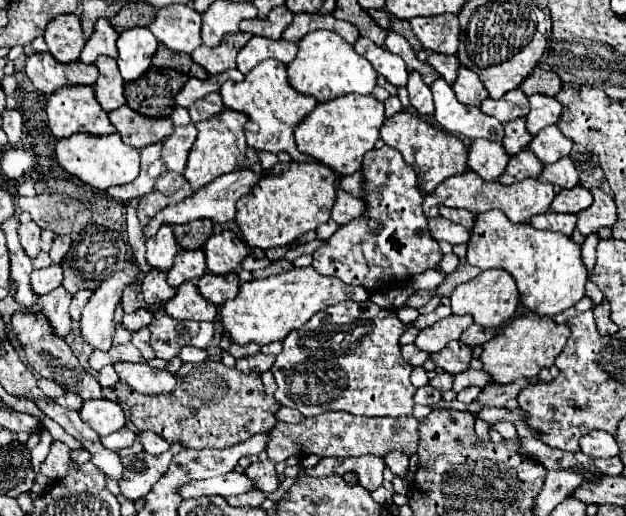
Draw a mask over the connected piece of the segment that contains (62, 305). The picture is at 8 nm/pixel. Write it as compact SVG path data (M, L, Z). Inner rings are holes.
M58 286L56 290L44 294L44 296L40 298L40 302L38 302L36 306L32 306L32 310L34 310L34 312L36 312L36 310L42 310L44 316L50 320L54 332L64 338L64 336L70 332L70 330L68 330L68 322L72 322L72 320L70 320L70 314L68 314L70 300L72 300L72 296L68 294L68 290L64 290L62 286Z

